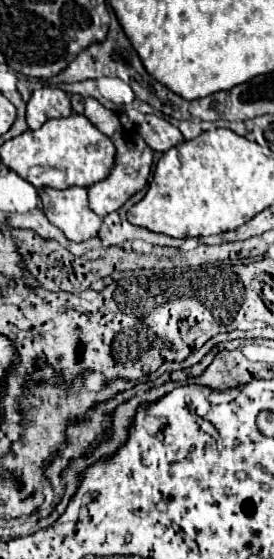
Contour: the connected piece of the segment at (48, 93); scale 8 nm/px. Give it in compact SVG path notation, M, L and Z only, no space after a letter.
M58 87L36 89L28 101L26 121L30 129L40 129L52 117L68 117L72 113L70 97Z

